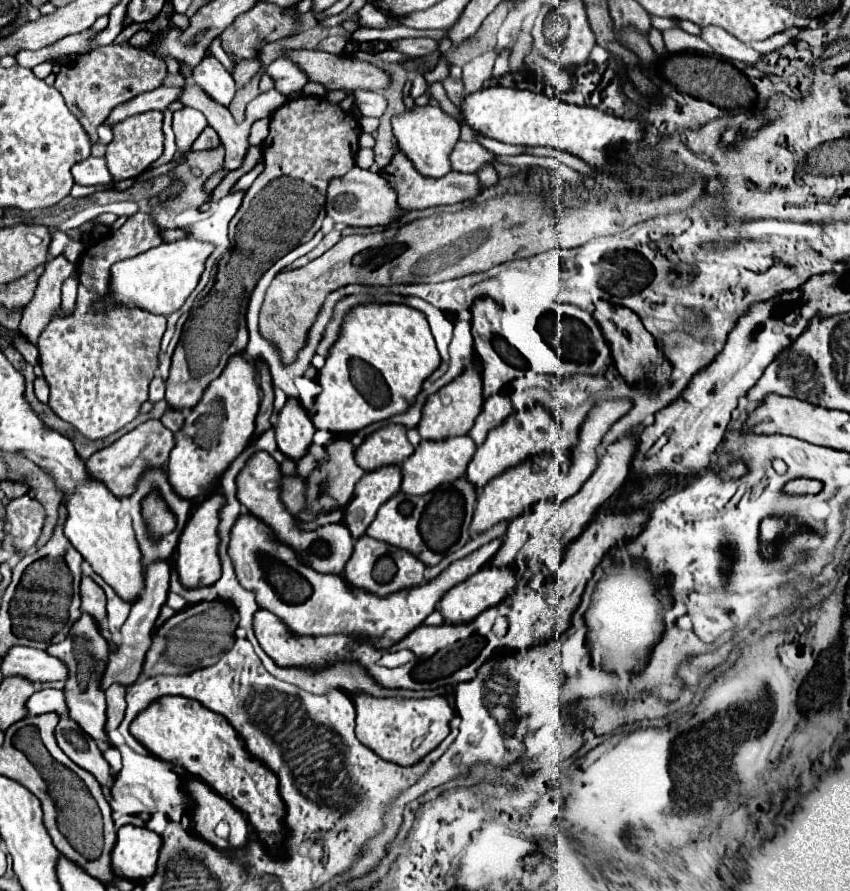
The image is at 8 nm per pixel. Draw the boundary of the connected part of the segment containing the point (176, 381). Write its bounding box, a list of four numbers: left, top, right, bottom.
[166,345,198,409]

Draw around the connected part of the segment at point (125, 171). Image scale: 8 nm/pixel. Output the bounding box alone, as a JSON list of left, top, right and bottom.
[106,111,164,181]

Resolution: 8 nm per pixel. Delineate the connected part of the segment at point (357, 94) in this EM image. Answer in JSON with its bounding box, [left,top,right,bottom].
[348,89,386,117]

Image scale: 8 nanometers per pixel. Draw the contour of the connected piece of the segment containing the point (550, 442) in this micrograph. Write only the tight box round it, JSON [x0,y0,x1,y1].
[466,405,570,487]

